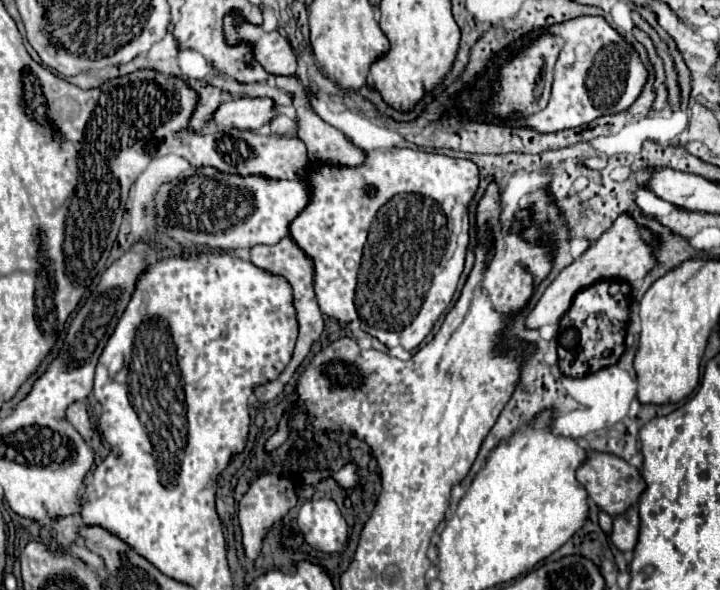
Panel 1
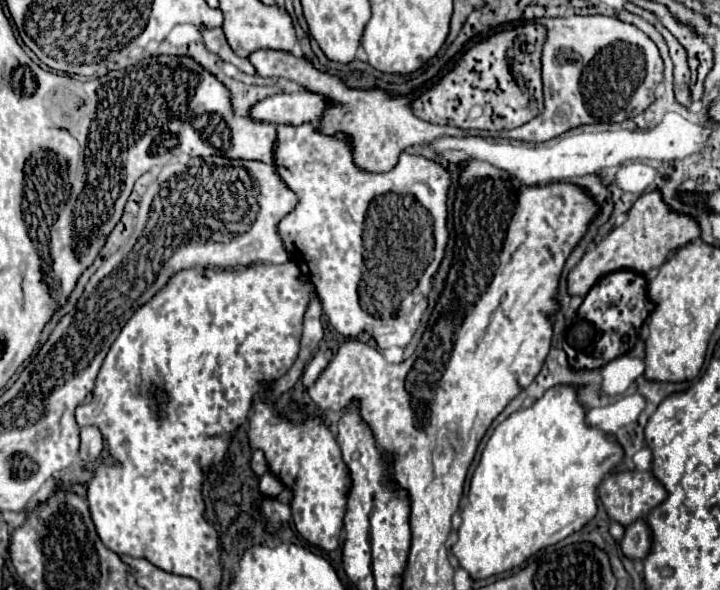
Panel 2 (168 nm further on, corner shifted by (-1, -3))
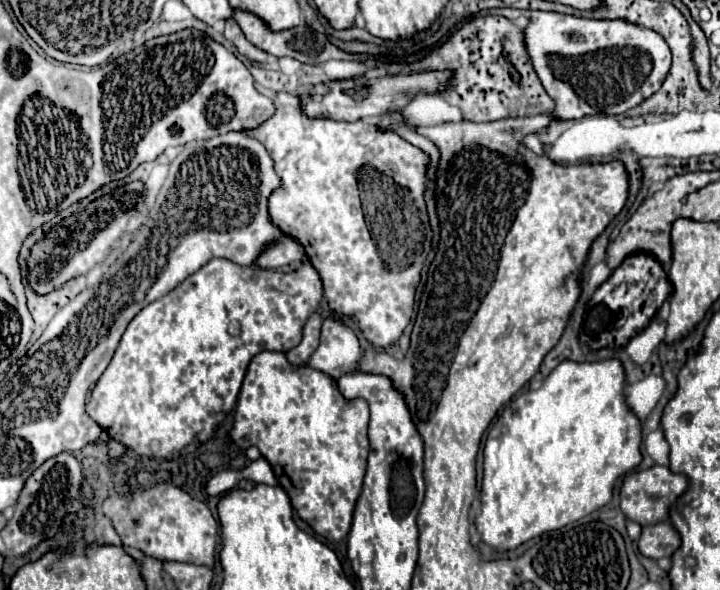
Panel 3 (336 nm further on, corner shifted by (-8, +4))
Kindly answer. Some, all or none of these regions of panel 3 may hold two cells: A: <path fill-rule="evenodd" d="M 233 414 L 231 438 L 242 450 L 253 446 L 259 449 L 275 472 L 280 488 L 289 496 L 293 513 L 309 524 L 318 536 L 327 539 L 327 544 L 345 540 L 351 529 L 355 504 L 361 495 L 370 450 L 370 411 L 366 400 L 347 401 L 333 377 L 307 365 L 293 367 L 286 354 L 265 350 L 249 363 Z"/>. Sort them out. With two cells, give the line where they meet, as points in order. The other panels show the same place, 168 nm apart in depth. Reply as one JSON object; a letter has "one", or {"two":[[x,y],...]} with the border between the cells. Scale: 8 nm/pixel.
{"A":"one"}

